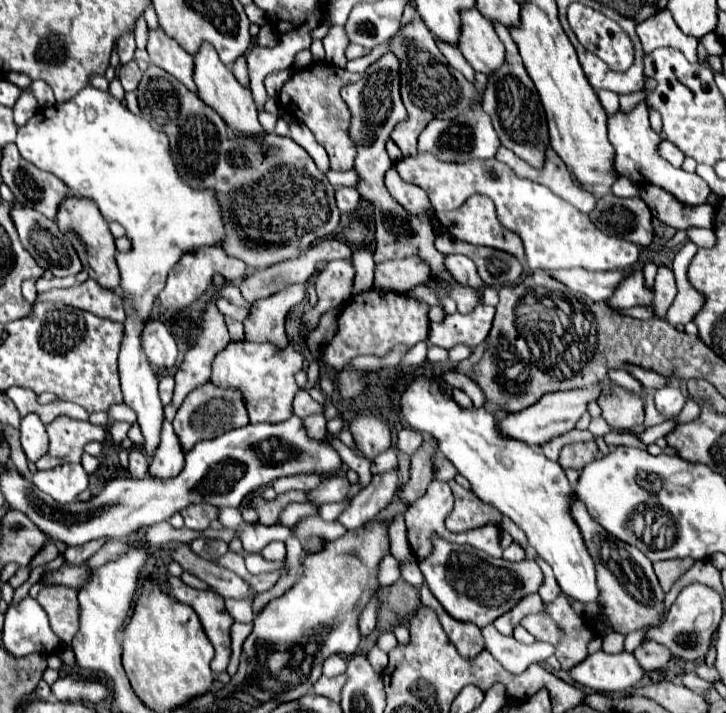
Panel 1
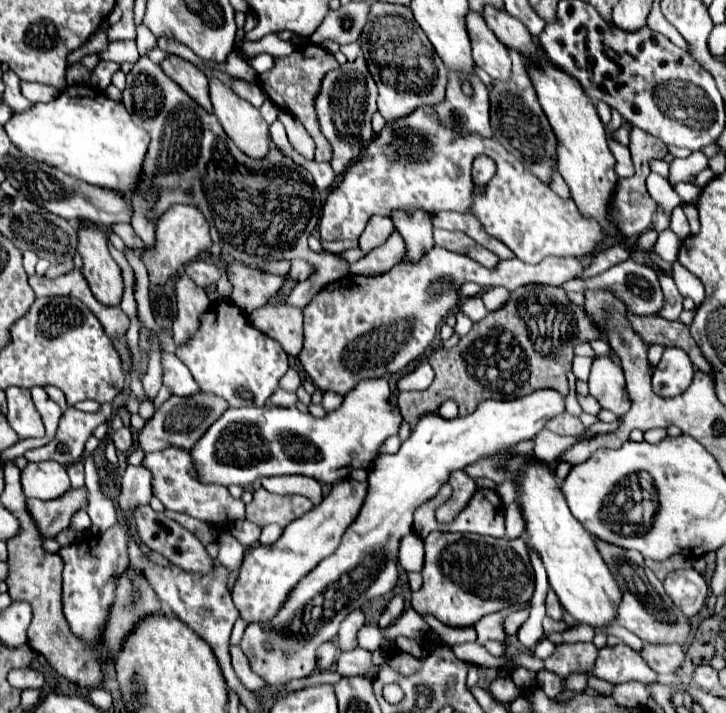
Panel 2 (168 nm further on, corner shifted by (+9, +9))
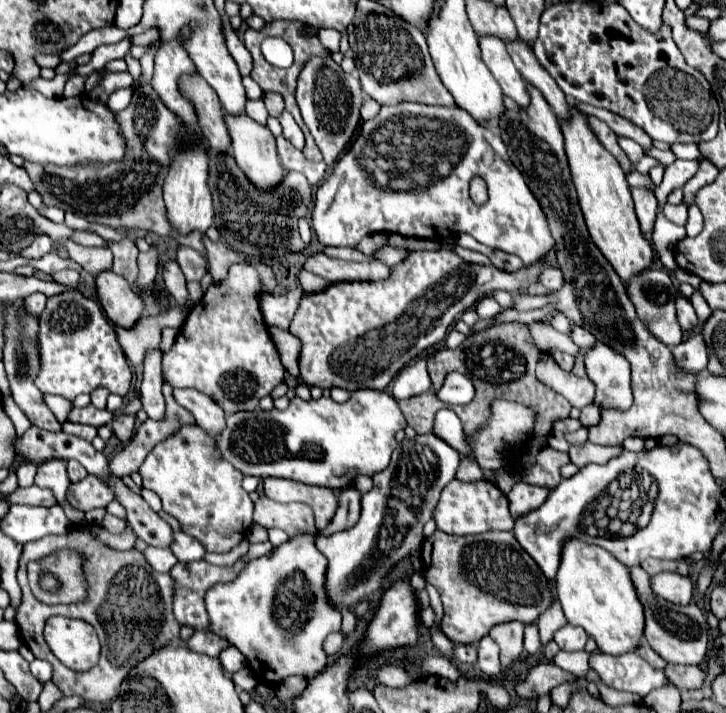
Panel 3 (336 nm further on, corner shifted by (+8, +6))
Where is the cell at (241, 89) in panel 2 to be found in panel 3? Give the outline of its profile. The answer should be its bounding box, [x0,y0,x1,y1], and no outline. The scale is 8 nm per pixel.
[247,100,269,124]

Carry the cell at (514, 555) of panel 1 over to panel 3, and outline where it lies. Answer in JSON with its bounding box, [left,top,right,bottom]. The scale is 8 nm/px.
[507,482,549,518]

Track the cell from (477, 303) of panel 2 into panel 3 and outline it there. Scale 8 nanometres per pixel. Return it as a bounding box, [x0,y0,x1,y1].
[475,296,501,318]

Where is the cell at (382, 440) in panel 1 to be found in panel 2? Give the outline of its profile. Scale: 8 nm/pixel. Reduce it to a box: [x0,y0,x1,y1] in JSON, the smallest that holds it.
[192,379,402,487]

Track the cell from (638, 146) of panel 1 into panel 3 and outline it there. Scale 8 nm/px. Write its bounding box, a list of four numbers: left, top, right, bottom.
[619,138,641,166]

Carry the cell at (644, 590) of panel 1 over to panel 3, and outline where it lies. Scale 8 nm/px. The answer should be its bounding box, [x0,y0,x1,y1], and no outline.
[629,566,709,664]

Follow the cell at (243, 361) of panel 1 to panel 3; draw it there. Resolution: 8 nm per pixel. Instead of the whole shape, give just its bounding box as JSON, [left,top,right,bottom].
[163,264,285,414]

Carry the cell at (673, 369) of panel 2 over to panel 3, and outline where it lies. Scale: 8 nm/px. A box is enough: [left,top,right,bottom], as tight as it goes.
[673,334,707,374]

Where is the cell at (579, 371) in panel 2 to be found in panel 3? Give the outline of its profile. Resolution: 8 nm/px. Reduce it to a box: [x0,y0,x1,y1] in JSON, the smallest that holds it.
[531,324,581,356]

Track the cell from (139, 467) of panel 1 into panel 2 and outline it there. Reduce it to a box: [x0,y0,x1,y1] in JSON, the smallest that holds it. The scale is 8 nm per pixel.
[112,427,132,451]

